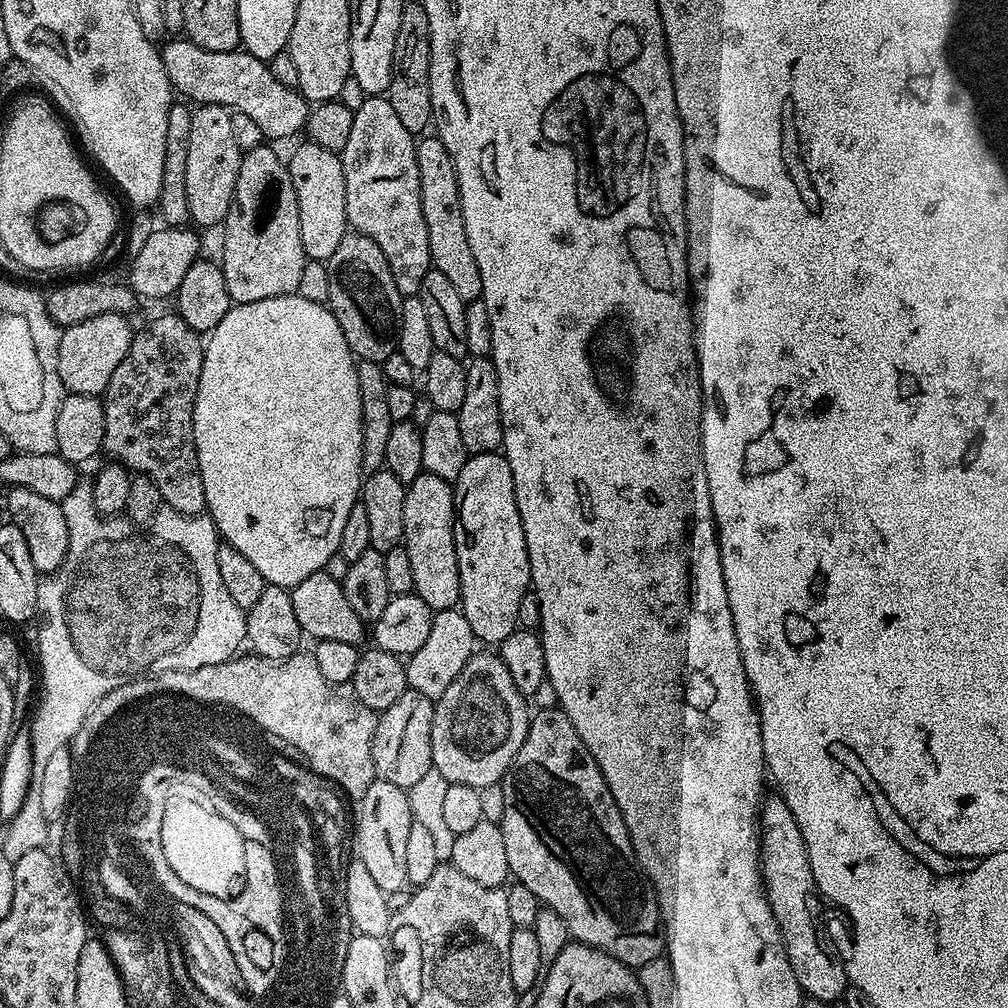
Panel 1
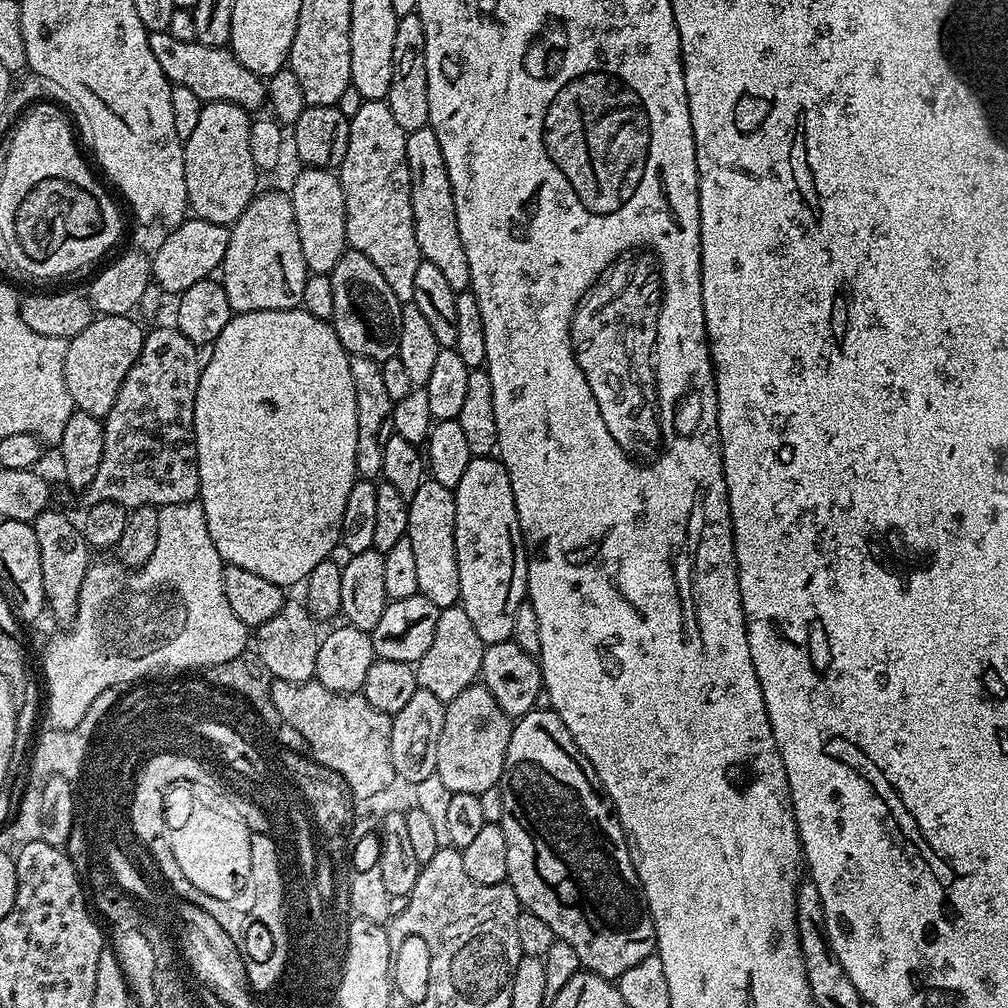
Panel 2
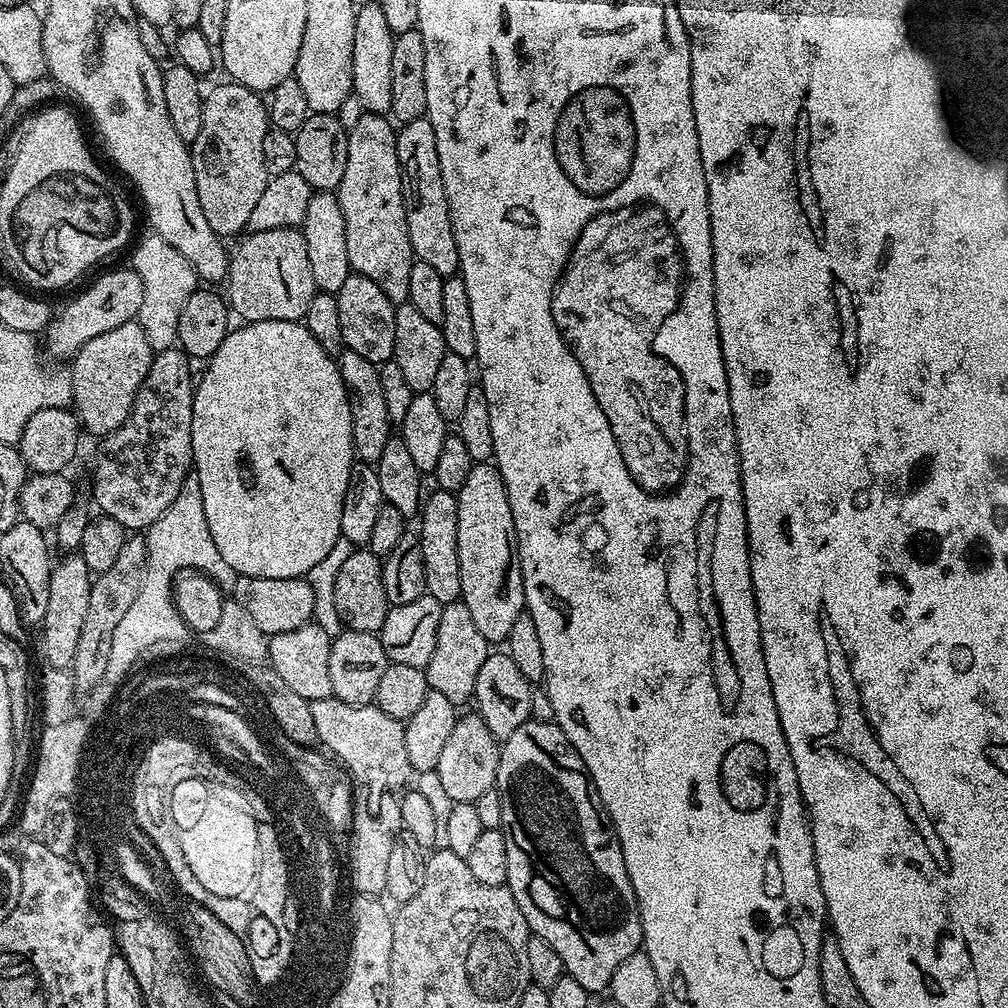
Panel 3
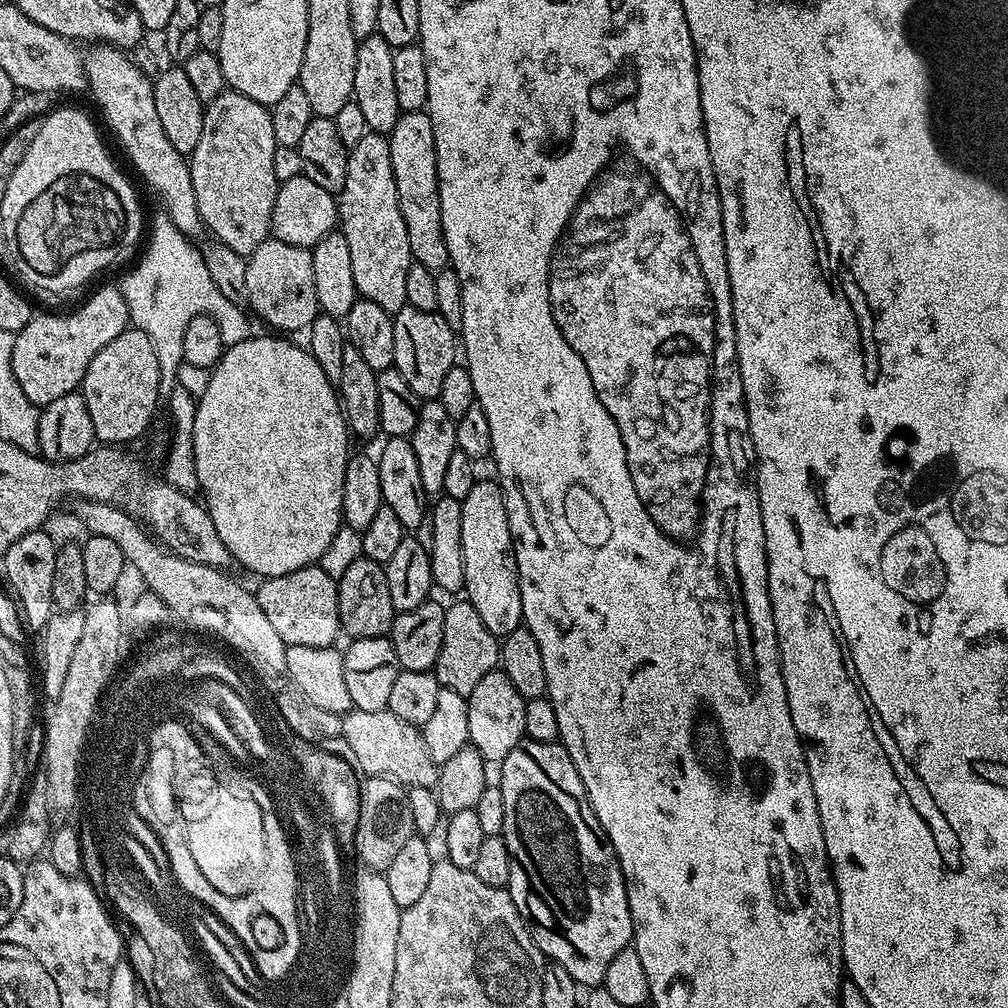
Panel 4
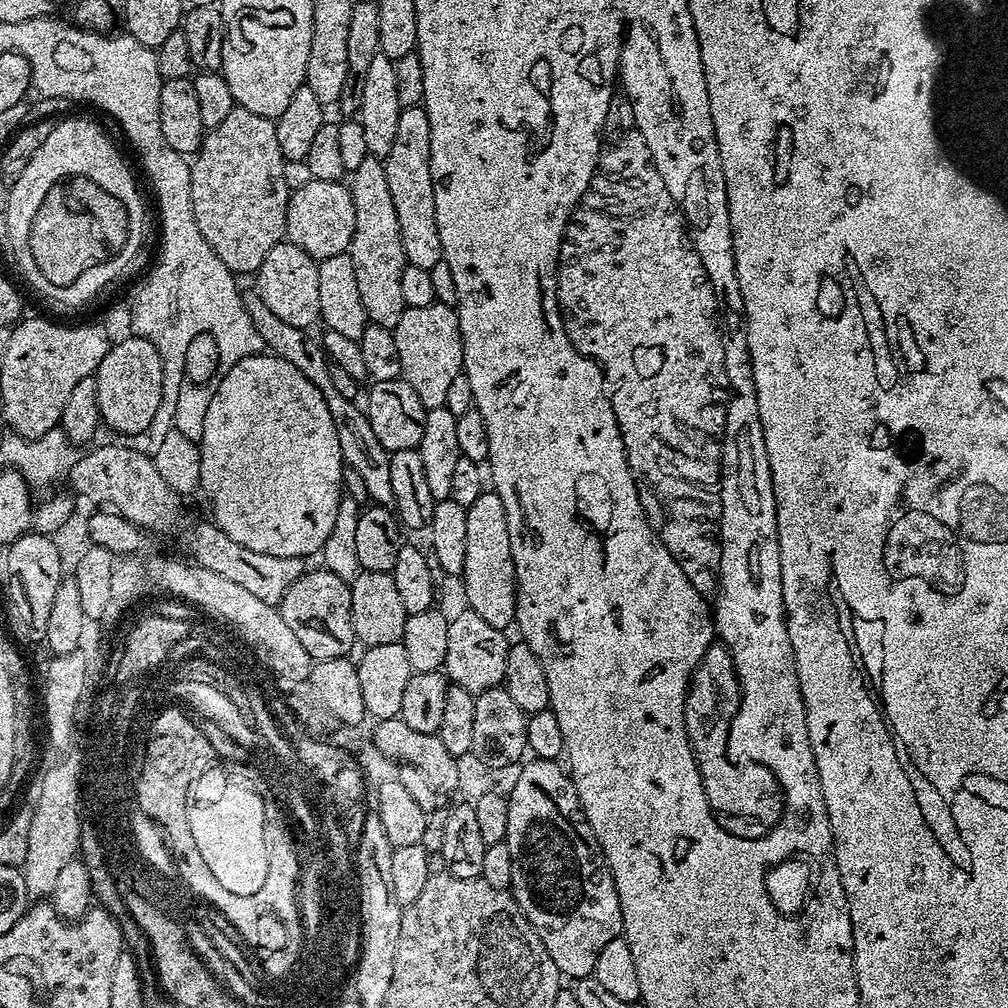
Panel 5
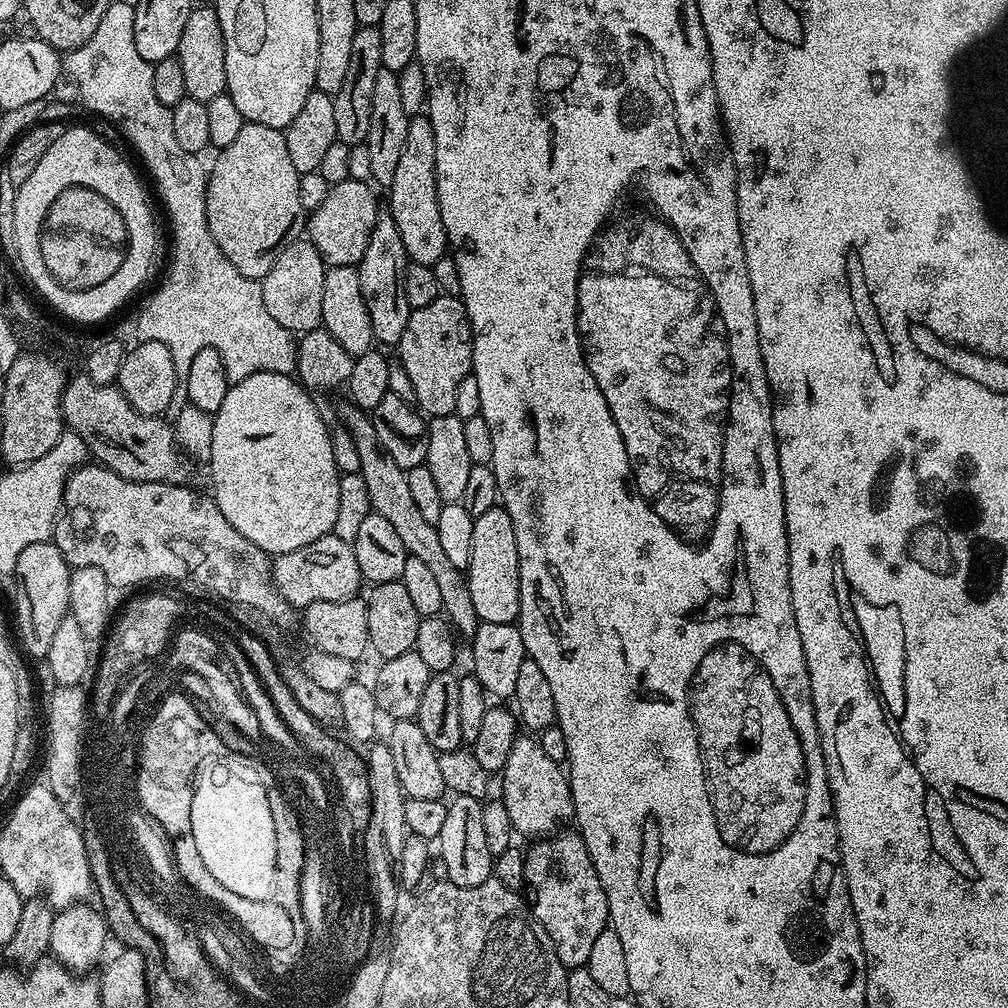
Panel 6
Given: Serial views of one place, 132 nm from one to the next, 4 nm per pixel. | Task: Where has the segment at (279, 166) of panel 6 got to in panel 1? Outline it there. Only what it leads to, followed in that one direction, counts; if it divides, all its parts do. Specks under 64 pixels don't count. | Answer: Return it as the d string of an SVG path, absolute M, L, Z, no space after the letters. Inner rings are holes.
M206 104L192 112L192 129L188 139L188 157L186 158L186 194L188 195L188 215L191 223L208 228L211 224L219 225L227 217L234 203L236 176L240 172L242 149L234 138L232 125L233 113L218 104Z

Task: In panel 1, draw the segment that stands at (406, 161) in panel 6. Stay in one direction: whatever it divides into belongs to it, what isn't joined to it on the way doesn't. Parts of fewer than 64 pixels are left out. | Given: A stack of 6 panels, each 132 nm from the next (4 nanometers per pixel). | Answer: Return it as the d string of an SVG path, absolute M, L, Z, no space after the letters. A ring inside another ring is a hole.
M438 138L416 144L416 165L420 175L420 205L428 231L428 251L435 271L446 274L450 286L458 290L458 298L466 302L481 299L480 271L466 234L464 216L460 213L460 187L452 155Z

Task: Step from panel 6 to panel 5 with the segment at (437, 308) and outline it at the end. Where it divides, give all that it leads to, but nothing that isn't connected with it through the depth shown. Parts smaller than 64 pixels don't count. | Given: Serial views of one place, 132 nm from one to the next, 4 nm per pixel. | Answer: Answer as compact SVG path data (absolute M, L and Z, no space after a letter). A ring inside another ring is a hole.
M437 302L430 306L405 308L392 333L394 343L398 345L398 362L402 362L402 379L414 386L414 394L422 398L424 408L444 407L450 385L464 370L462 330L455 307Z

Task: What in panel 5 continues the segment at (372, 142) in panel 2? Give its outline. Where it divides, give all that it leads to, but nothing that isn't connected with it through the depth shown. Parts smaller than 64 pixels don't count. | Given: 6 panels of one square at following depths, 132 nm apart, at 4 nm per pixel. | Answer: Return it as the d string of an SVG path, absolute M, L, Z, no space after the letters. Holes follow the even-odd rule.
M370 154L362 162L362 166L350 174L350 180L354 210L357 211L350 255L354 262L354 275L358 277L358 298L362 298L362 306L371 323L393 329L398 326L398 318L402 318L405 309L402 298L402 270L406 261L402 250L402 234L398 230L398 213L394 211L394 198L390 198L390 185L386 183L383 159Z

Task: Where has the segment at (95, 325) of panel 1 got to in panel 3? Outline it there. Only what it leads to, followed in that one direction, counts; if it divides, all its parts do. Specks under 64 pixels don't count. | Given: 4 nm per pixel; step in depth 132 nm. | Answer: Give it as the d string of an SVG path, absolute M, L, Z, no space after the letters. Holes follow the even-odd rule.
M136 320L114 326L114 330L106 330L106 334L90 338L86 346L78 349L70 361L72 404L87 435L89 432L95 438L103 438L126 422L134 406L134 398L150 370L153 355L154 345L146 338L146 330L142 330Z

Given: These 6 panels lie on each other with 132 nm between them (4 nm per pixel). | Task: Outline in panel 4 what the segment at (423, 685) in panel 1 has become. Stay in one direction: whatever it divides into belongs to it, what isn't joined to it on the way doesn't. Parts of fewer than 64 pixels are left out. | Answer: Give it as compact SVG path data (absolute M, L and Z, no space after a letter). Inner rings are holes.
M464 598L457 604L449 603L444 609L442 622L442 650L438 650L434 669L440 687L458 690L458 694L468 697L486 674L497 671L499 662L500 640L486 630L482 618L478 618L478 610Z

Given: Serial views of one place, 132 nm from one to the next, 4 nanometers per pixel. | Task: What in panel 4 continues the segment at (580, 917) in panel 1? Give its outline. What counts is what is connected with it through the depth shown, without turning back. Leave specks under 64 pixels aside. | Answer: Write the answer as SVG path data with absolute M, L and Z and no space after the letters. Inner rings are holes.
M522 739L510 754L506 754L498 772L502 803L506 806L502 835L506 850L510 850L510 882L507 886L510 898L514 898L518 914L545 958L563 966L577 985L603 985L610 962L632 944L632 915L614 846L590 806L586 786L570 754L559 742L551 744Z

